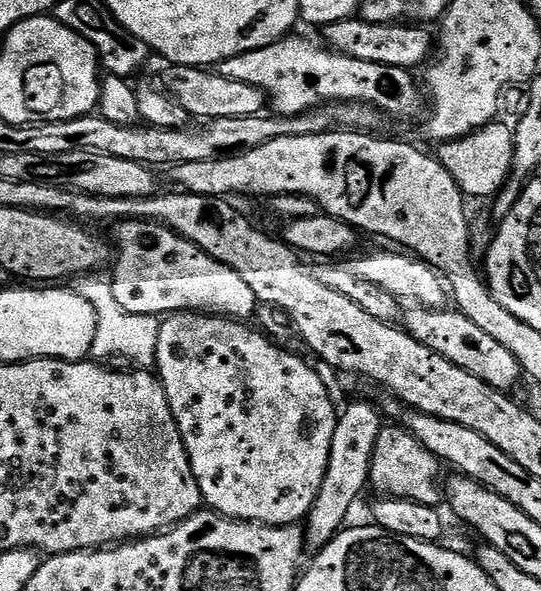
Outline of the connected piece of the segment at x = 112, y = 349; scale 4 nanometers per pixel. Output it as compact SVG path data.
M98 275L79 276L72 285L74 293L92 303L98 315L97 337L91 349L91 356L104 359L106 355L118 355L138 365L142 369L153 368L157 364L156 345L159 343L161 320L152 316L125 314L116 301L111 280L98 278Z

